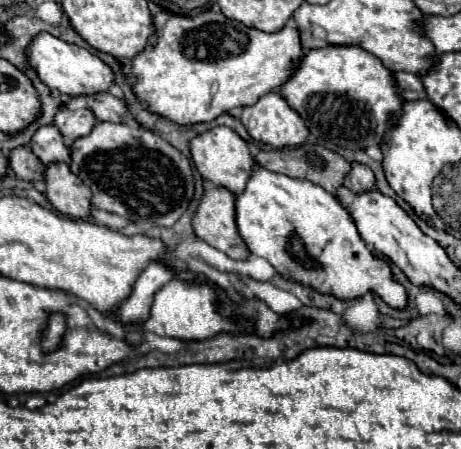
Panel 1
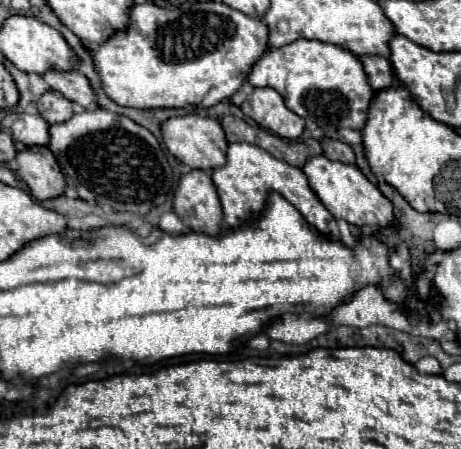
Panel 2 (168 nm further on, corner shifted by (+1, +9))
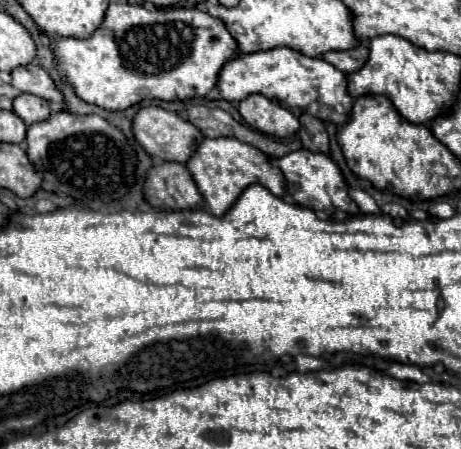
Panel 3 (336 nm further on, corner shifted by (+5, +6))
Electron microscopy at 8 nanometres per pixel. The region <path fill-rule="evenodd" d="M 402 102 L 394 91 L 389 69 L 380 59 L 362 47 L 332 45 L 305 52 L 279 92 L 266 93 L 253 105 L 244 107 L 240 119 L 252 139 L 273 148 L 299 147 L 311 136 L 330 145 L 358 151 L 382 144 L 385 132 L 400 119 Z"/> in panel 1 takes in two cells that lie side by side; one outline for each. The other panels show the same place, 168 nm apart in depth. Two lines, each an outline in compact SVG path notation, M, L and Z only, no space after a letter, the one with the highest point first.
M353 45L305 52L279 92L300 115L311 137L352 151L381 145L385 132L400 119L403 102L394 91L389 69L380 59Z
M271 91L262 95L256 103L243 108L241 123L244 125L252 139L268 144L273 148L299 147L305 144L310 137L308 128L305 127L300 115L289 107L288 101L280 95L280 92Z

